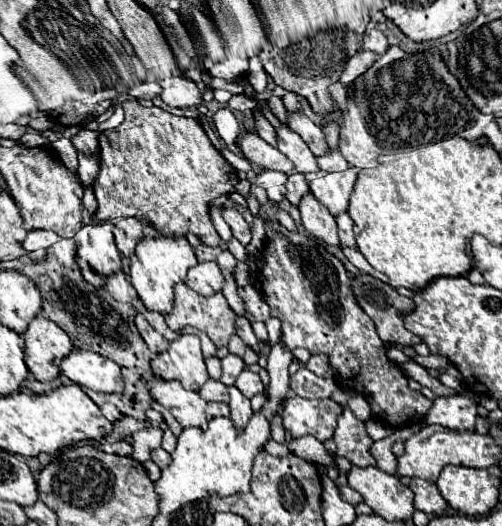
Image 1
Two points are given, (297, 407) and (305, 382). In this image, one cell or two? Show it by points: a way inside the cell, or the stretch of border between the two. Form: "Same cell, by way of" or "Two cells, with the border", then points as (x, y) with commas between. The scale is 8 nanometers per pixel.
Two cells, with the border (291, 394), (309, 400), (331, 397)

